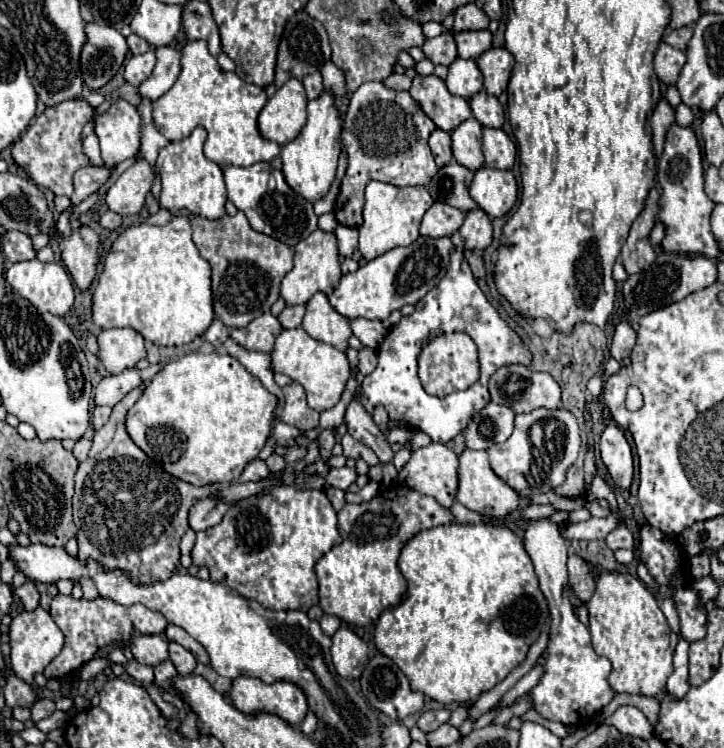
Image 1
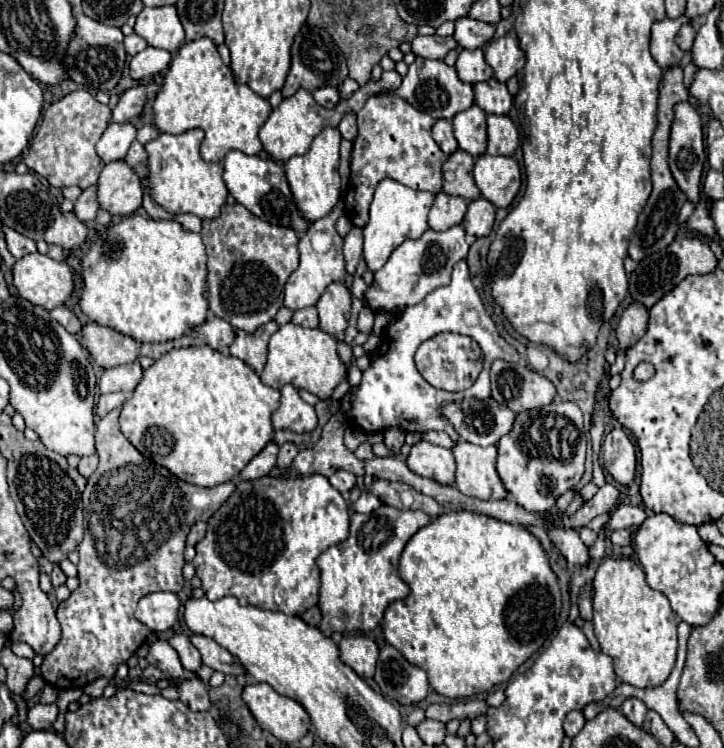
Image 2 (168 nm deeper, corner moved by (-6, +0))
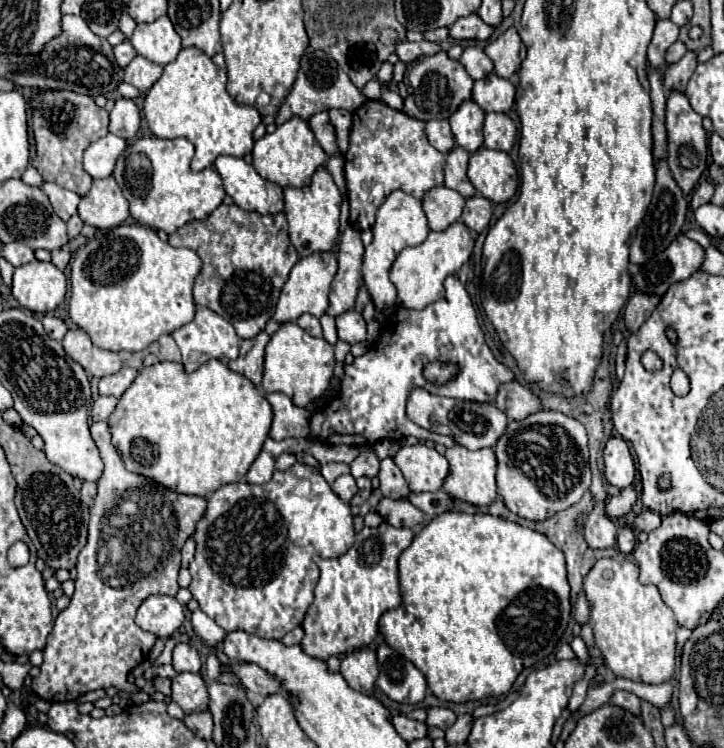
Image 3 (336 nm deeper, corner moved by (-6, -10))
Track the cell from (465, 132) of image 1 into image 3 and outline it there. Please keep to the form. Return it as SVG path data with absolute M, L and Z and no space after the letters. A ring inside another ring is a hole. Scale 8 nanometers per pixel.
M466 100L450 116L450 126L452 126L452 134L456 138L456 144L470 154L474 154L484 144L482 122L484 122L484 112L480 110L480 106L474 100Z

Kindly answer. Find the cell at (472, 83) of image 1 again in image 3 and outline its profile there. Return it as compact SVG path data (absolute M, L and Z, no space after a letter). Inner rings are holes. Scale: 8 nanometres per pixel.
M468 46L464 50L464 54L460 56L460 64L466 68L466 72L472 80L488 78L494 72L494 66L492 66L490 58L478 46Z

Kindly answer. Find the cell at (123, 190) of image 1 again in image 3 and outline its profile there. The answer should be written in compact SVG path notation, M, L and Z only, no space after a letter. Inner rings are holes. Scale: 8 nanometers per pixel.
M112 176L94 180L88 196L80 200L78 216L94 228L114 228L130 218L130 204Z

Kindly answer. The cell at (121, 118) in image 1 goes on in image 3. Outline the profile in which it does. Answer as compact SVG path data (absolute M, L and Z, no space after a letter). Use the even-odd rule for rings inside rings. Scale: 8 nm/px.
M106 134L98 142L90 144L84 152L84 170L92 178L108 178L114 172L118 156L126 150L126 140L116 134Z

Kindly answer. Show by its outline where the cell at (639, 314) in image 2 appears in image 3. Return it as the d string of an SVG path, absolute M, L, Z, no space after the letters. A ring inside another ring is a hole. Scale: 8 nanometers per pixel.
M634 294L624 310L624 324L630 332L638 332L638 328L650 318L652 310L658 306L660 298L654 296L644 296L644 294Z

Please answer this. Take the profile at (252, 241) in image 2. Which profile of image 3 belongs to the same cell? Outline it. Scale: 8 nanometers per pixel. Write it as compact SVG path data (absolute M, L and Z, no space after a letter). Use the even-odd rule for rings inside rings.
M220 204L206 220L190 222L170 234L172 246L188 246L198 252L204 266L194 284L194 300L226 318L240 338L256 338L274 316L276 302L292 266L300 260L288 238L284 214L260 216L240 210L236 204Z

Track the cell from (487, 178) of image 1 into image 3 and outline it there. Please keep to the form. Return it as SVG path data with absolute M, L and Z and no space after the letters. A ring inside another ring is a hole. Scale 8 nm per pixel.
M478 148L470 154L468 178L480 196L494 204L508 202L518 188L518 172L506 152Z

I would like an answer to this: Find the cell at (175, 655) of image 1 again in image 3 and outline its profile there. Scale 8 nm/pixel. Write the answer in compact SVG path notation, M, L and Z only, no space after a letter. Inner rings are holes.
M178 642L172 652L172 666L176 672L198 672L202 664L196 648L192 648L188 642Z

